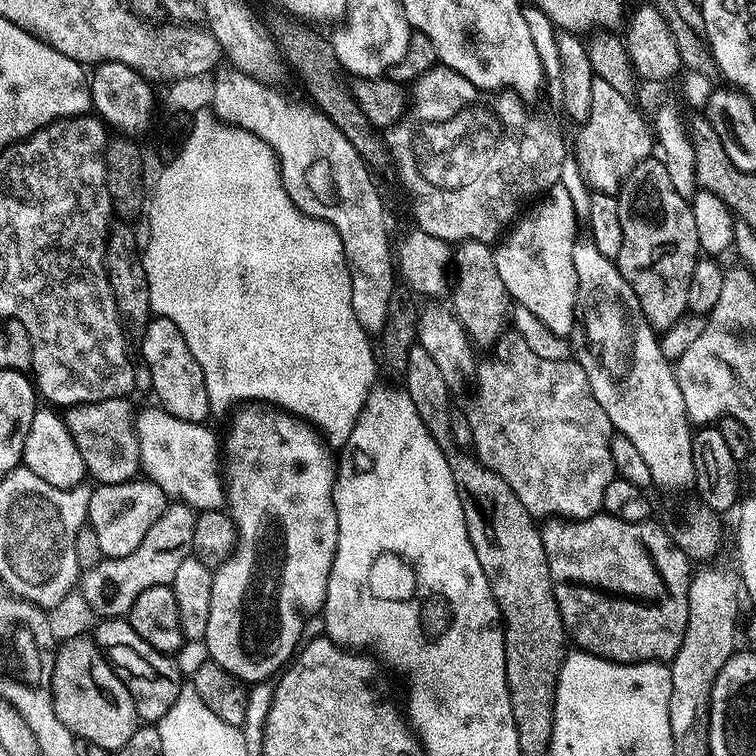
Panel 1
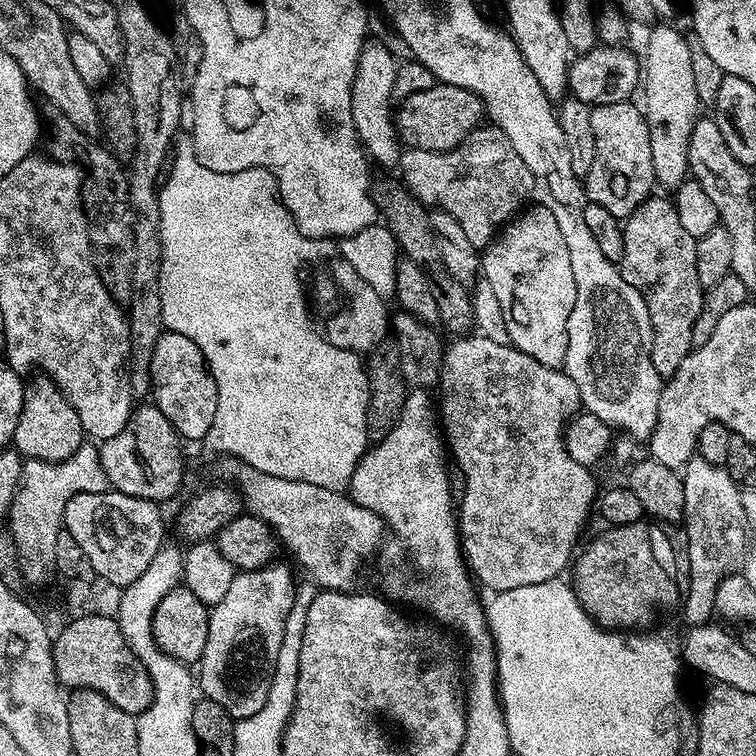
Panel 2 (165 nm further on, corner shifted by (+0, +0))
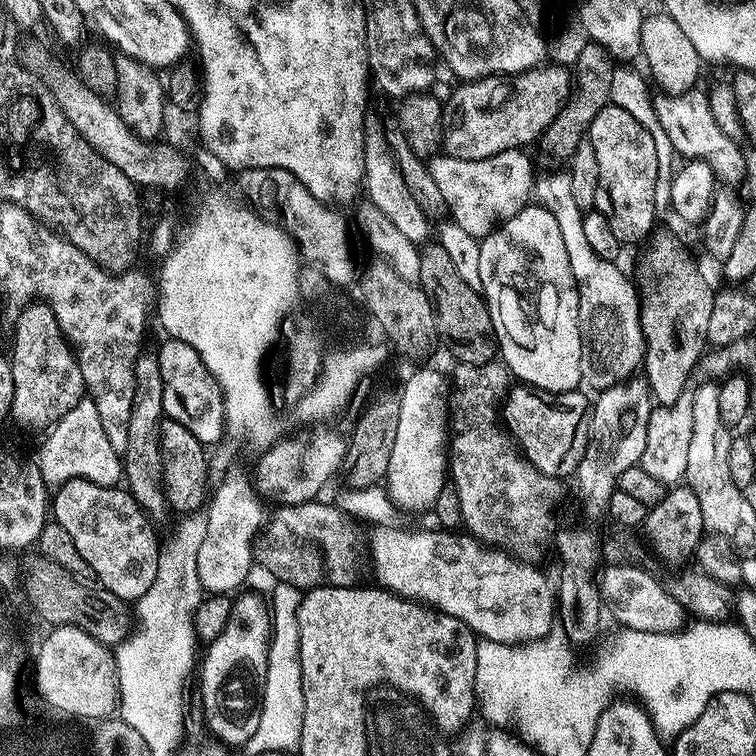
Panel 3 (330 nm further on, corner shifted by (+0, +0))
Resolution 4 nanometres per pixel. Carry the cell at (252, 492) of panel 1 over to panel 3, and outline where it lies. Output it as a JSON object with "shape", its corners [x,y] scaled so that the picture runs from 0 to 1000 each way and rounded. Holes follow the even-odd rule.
{"shape":[[[328,783],[324,788],[313,787],[307,794],[307,811],[288,844],[283,844],[275,853],[275,864],[269,864],[267,877],[262,884],[262,903],[270,925],[270,955],[276,970],[280,968],[292,985],[306,987],[315,984],[324,987],[341,964],[345,935],[345,917],[353,889],[354,853],[360,844],[360,813],[357,799],[336,784]]]}

